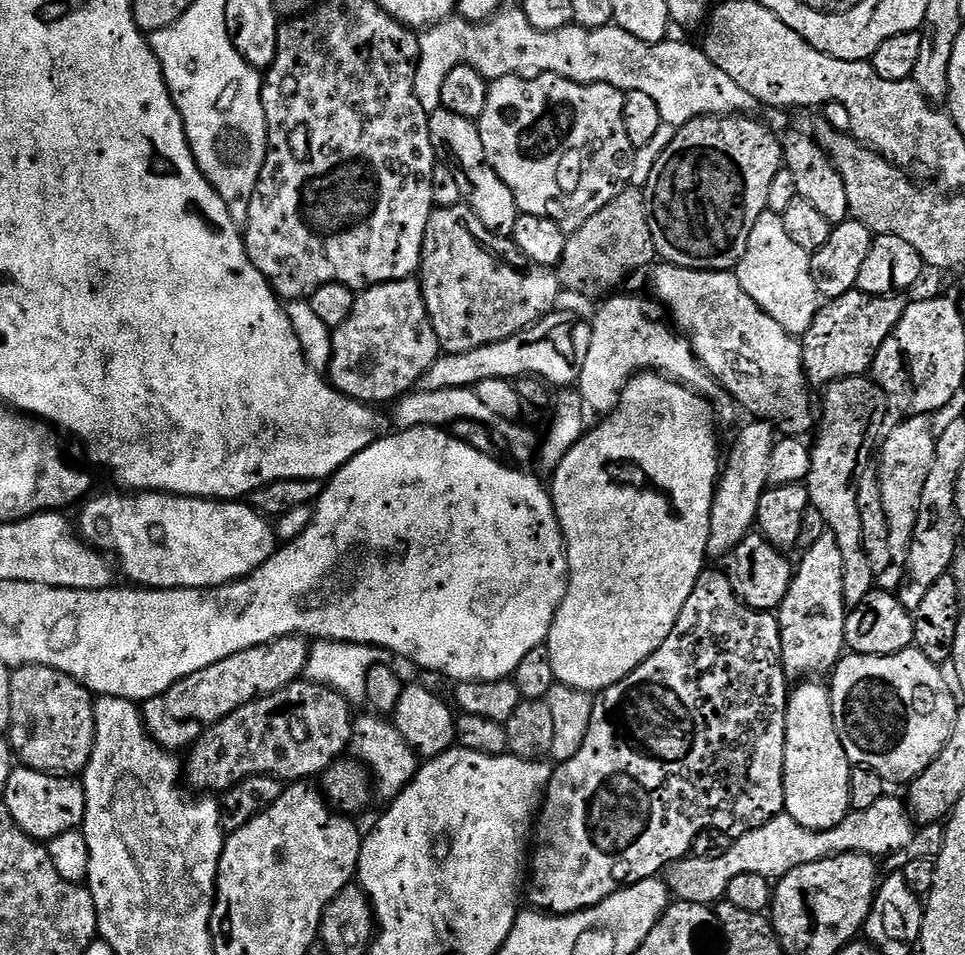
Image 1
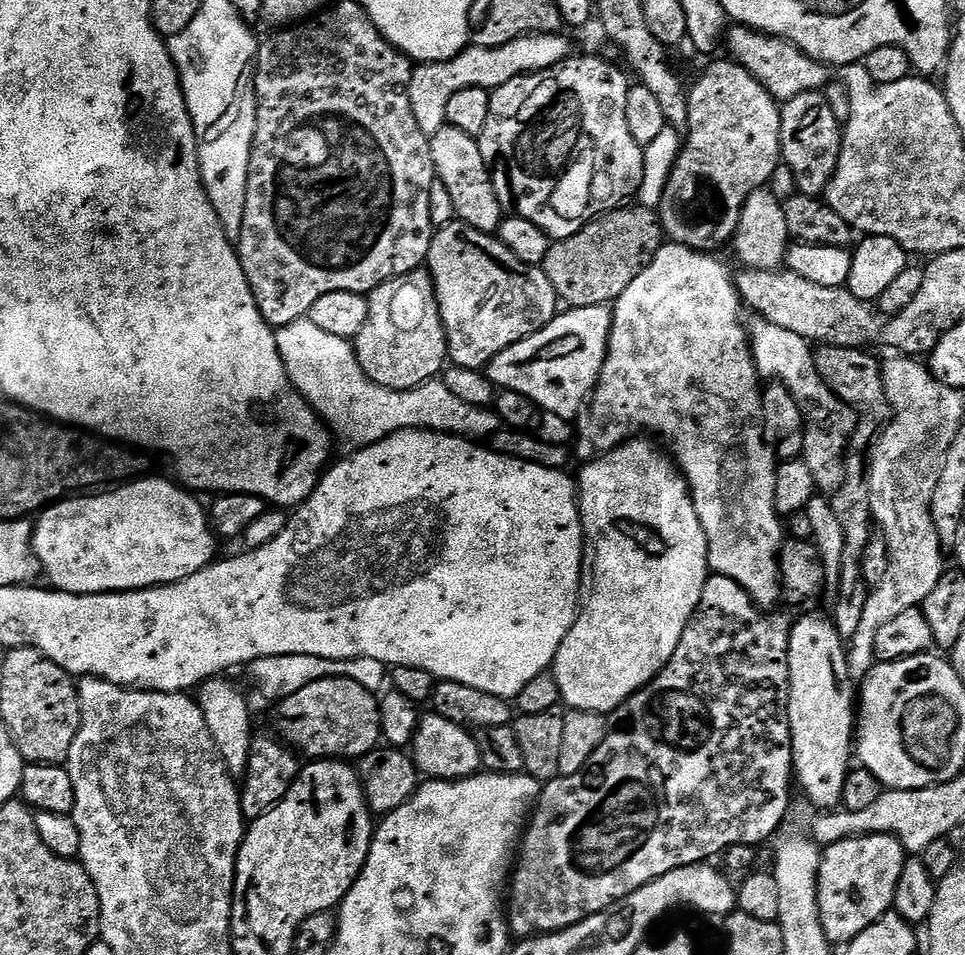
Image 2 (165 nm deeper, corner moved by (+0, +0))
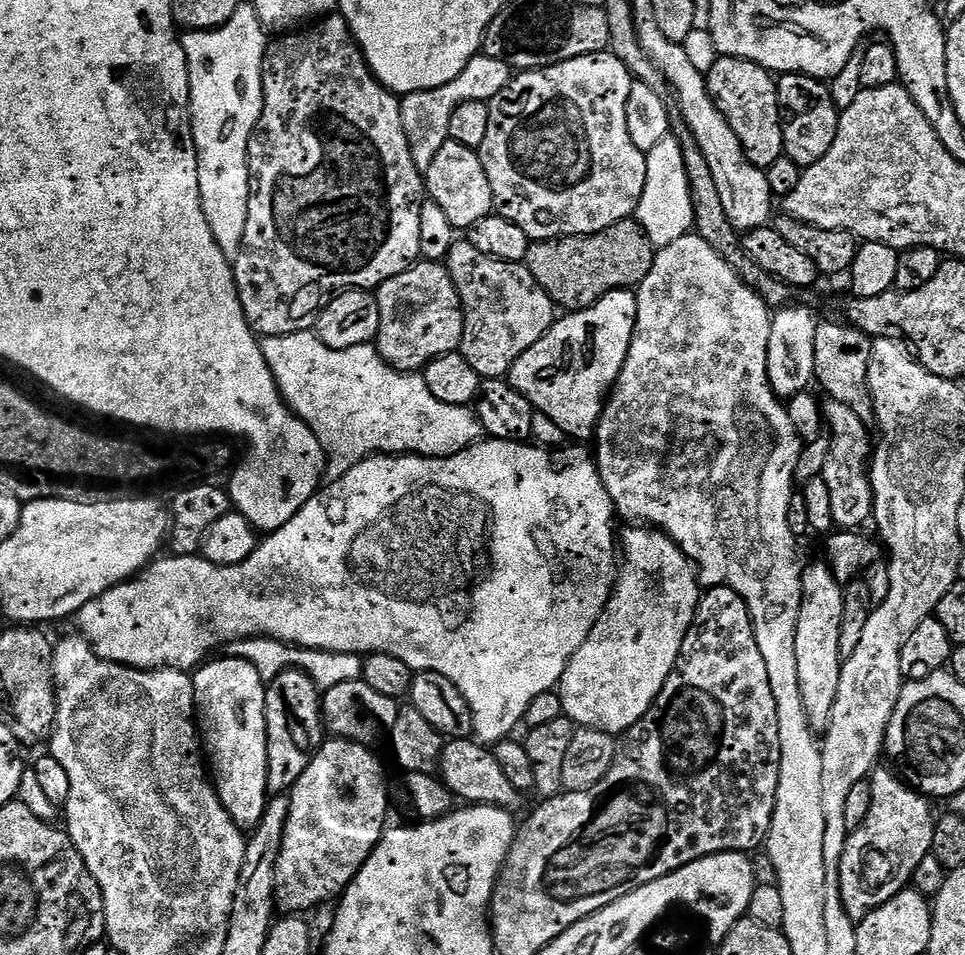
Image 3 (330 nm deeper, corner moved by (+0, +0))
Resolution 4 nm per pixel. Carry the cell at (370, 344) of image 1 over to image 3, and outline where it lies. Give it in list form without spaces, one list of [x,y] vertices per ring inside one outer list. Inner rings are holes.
[[[421,259],[374,292],[380,325],[374,341],[380,357],[395,372],[416,374],[434,358],[457,351],[464,333],[464,311],[458,290],[443,263]]]

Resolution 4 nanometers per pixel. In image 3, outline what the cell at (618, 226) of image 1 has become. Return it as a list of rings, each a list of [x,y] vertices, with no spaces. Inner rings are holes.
[[[629,218],[594,234],[559,236],[529,243],[526,263],[530,274],[534,274],[534,282],[546,290],[553,305],[573,313],[593,308],[603,296],[619,288],[639,288],[646,274],[650,274],[656,254],[657,249],[653,248],[639,220]]]

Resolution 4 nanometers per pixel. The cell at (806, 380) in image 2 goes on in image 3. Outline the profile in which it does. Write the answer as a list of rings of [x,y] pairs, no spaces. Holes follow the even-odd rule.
[[[836,404],[833,409],[829,454],[826,456],[822,479],[830,489],[830,506],[834,509],[833,525],[840,530],[860,530],[867,520],[869,523],[873,519],[870,461],[874,455],[874,440],[868,437],[865,417],[861,413],[844,404]]]

